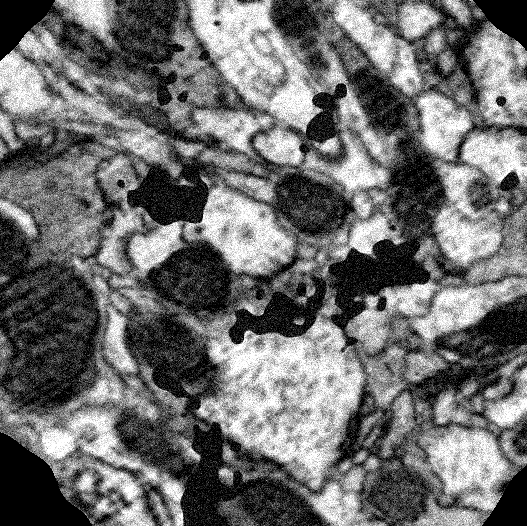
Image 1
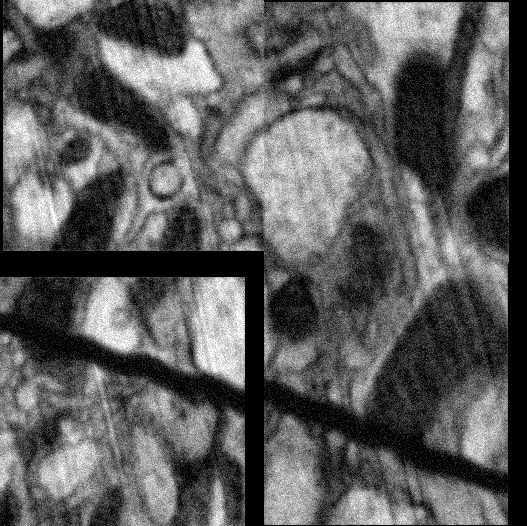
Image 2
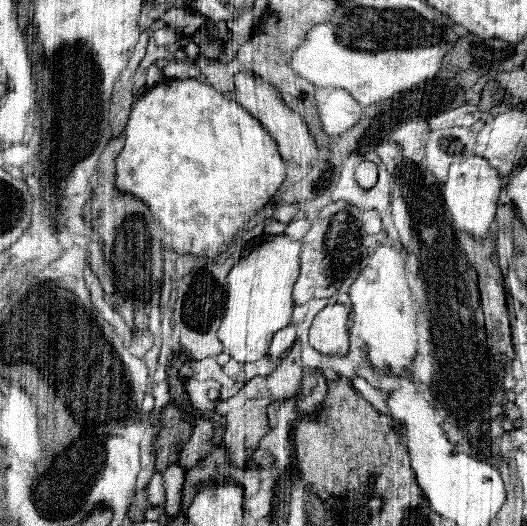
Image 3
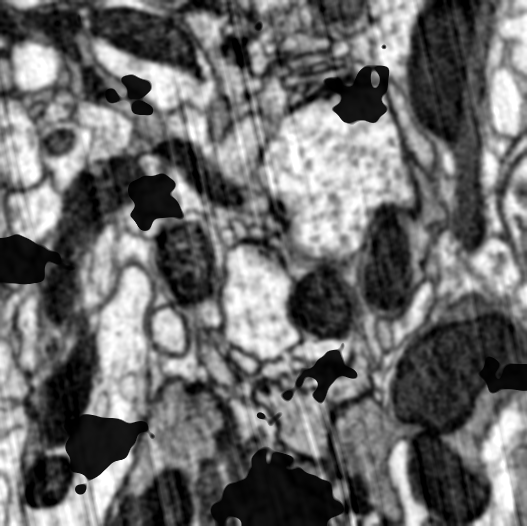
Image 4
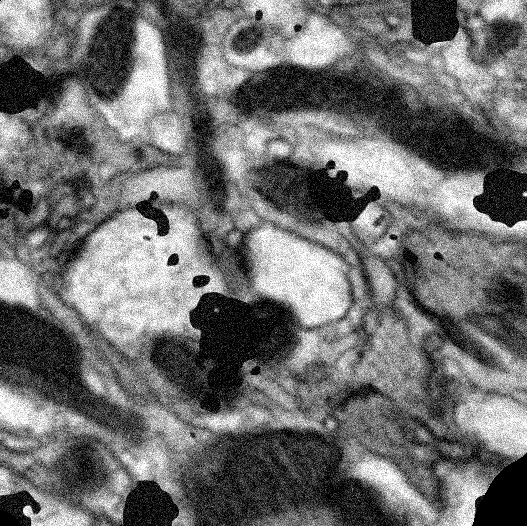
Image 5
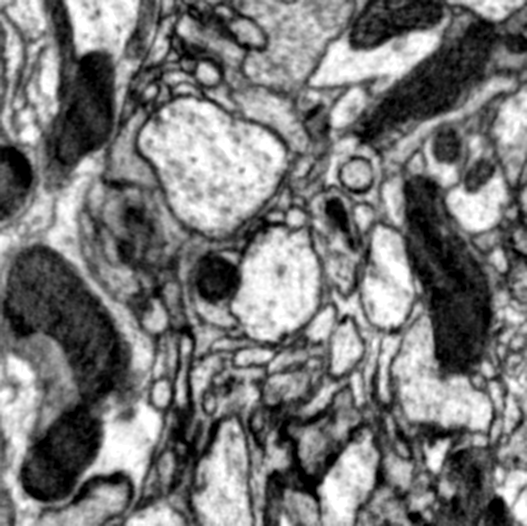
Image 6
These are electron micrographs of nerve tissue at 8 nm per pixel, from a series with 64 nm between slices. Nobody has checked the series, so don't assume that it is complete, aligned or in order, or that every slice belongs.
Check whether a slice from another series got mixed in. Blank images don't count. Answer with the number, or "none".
none

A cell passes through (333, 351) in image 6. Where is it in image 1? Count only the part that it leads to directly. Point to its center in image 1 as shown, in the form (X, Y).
(279, 146)

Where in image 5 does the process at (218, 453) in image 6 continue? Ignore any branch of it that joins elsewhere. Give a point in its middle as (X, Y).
(499, 425)

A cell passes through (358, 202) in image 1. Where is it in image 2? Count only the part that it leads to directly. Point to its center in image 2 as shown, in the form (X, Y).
(153, 229)

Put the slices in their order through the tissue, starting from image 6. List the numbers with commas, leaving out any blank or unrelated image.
6, 2, 3, 5, 4, 1

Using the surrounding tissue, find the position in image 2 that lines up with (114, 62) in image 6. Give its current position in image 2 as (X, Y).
(399, 76)

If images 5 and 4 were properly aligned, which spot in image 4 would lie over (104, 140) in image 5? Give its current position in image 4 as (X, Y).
(227, 69)

